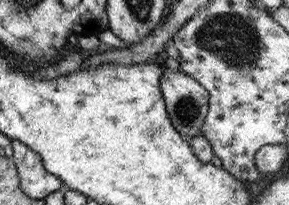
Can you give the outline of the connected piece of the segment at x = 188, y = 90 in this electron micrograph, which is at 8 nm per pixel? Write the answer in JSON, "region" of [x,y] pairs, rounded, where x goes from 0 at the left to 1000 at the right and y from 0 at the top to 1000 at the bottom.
{"region":[[[567,317],[557,332],[554,434],[599,624],[640,673],[699,654],[723,454],[647,356],[626,341],[602,351]]]}

